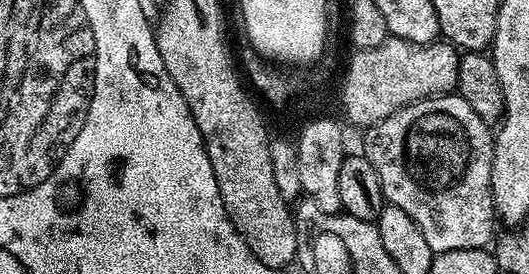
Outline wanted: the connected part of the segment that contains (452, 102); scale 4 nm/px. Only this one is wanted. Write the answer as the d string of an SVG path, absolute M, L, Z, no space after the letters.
M457 92L436 94L397 110L384 121L369 127L365 134L364 153L380 176L383 199L389 205L404 208L404 212L416 220L420 232L424 232L424 240L428 240L428 248L439 254L460 248L481 250L491 245L496 234L492 192L495 135L491 127L476 114L475 109L469 106L468 100L461 98Z

